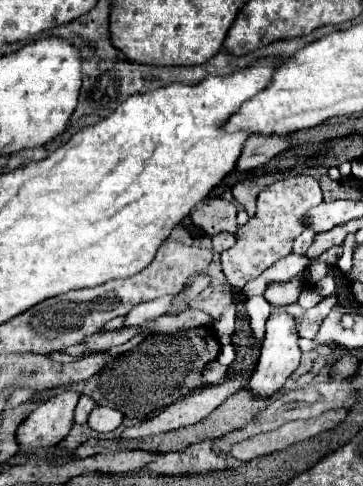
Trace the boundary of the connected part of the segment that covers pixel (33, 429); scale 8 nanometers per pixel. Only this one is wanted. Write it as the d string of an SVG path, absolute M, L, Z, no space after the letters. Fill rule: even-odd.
M62 392L48 402L42 402L16 430L16 440L22 446L56 446L72 428L78 392Z

